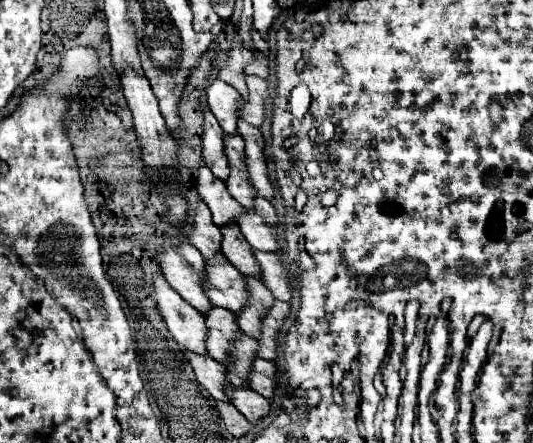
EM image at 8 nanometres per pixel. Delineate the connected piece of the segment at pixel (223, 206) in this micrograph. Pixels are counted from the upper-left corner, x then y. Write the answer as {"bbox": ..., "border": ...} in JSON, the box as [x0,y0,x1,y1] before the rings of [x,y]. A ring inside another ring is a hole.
{"bbox":[195,165,243,225],"border":[[[205,165],[199,167],[195,189],[199,197],[205,201],[205,205],[209,207],[215,225],[225,225],[229,221],[235,221],[243,213],[243,207],[227,193],[225,183],[213,177],[211,169],[205,169]]]}

